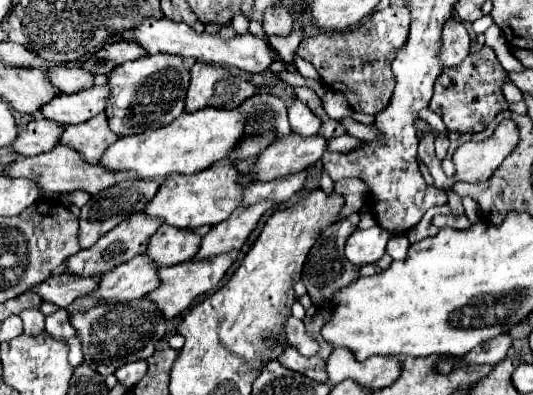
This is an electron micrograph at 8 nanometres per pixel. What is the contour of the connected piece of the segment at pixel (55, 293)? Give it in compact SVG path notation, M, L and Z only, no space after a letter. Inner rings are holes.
M54 274L48 280L44 280L44 284L38 284L38 288L28 288L28 292L42 296L44 302L52 302L58 308L64 308L78 296L92 292L96 284L98 284L96 276L80 278L72 274Z

